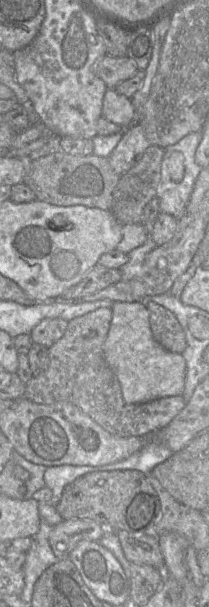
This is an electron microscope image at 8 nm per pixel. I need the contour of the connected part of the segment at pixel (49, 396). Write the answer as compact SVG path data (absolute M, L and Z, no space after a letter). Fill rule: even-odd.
M103 307L69 321L64 335L48 348L48 368L40 375L32 376L26 383L24 397L43 405L71 402L112 435L151 437L166 427L187 402L182 395L145 404L128 404L124 401L120 382L103 354L111 320L112 308Z

